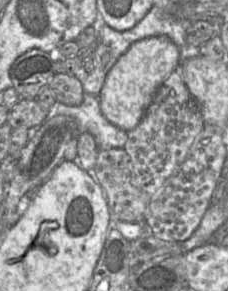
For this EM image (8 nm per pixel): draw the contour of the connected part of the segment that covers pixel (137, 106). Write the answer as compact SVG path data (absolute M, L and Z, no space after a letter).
M166 36L138 40L109 70L98 95L103 116L116 127L129 132L142 120L159 87L180 64L179 48Z

